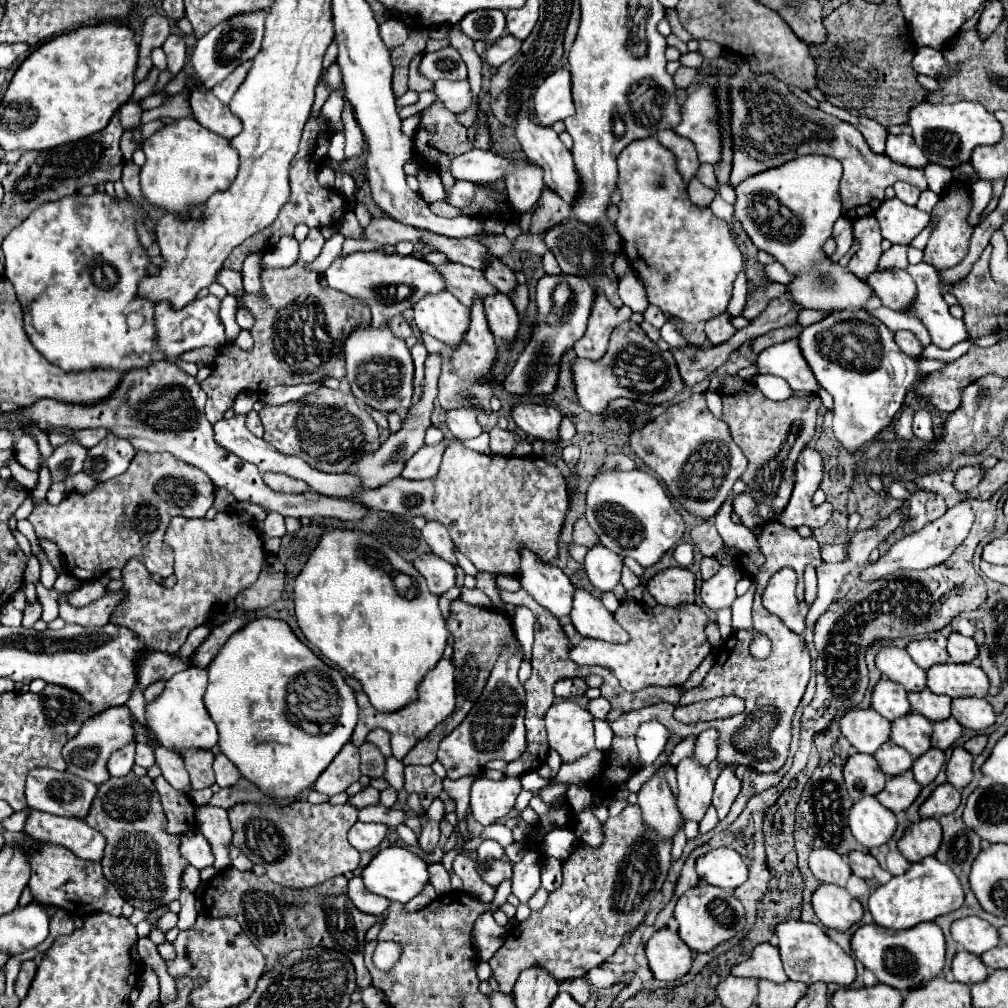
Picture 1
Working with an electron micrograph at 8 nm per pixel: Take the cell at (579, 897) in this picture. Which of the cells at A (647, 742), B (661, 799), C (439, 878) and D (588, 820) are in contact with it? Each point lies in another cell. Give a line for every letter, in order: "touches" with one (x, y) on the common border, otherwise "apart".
A: apart
B: touches (649, 826)
C: apart
D: touches (591, 845)

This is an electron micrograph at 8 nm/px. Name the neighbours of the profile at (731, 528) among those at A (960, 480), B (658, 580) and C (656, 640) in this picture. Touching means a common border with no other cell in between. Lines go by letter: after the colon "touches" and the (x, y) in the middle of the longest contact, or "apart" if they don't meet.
A: apart
B: apart
C: apart

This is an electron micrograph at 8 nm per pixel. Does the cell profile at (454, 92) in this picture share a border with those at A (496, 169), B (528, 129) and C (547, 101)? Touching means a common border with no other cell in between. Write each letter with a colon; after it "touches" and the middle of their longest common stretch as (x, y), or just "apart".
A: apart
B: apart
C: apart

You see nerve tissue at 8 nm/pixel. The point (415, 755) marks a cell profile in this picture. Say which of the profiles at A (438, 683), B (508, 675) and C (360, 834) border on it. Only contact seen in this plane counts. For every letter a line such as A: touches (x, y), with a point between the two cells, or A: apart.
A: touches (446, 716)
B: touches (477, 699)
C: apart

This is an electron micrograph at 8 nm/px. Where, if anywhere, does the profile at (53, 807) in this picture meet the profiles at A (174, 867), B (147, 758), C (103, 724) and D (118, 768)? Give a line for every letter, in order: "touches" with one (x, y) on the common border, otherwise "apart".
A: touches (92, 801)
B: apart
C: touches (81, 777)
D: apart

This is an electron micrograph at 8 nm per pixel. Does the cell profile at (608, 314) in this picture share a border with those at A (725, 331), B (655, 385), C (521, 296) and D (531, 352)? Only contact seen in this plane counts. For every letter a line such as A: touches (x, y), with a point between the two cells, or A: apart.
A: apart
B: touches (607, 344)
C: apart
D: touches (587, 319)

